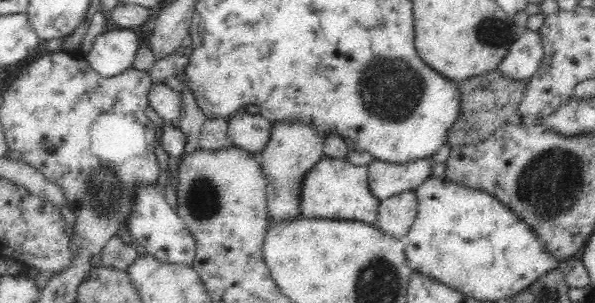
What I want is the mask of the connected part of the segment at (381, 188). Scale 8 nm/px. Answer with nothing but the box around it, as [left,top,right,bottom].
[367,157,432,199]

